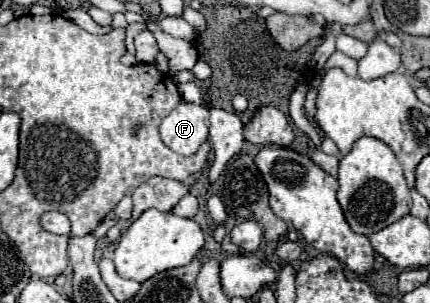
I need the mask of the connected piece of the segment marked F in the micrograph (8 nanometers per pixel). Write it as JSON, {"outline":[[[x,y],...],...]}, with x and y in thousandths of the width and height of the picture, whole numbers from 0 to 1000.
{"outline":[[[421,340],[374,406],[379,472],[416,512],[449,512],[486,452],[486,360]]]}

